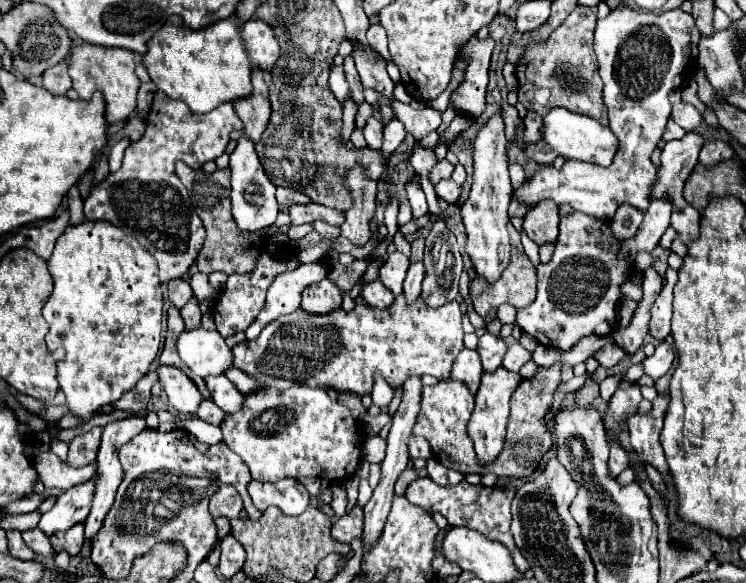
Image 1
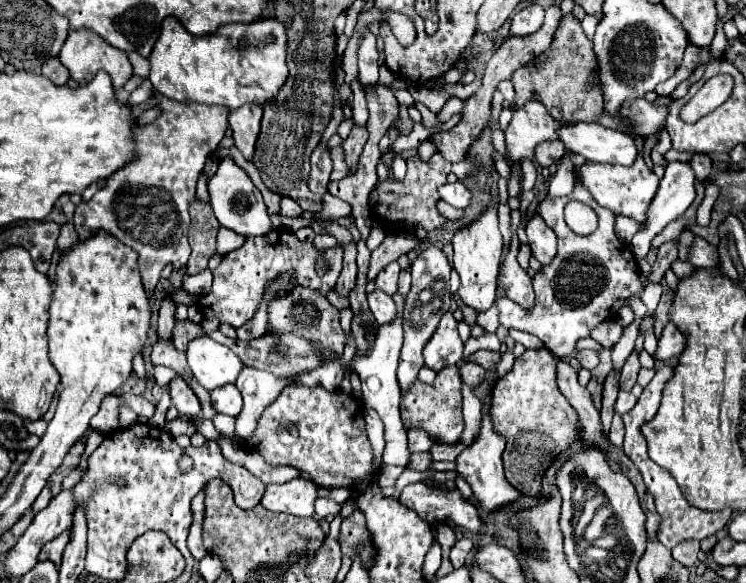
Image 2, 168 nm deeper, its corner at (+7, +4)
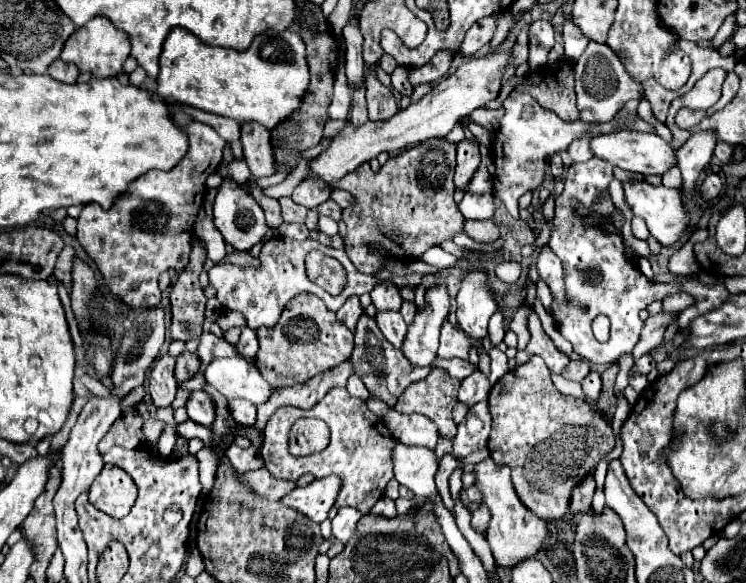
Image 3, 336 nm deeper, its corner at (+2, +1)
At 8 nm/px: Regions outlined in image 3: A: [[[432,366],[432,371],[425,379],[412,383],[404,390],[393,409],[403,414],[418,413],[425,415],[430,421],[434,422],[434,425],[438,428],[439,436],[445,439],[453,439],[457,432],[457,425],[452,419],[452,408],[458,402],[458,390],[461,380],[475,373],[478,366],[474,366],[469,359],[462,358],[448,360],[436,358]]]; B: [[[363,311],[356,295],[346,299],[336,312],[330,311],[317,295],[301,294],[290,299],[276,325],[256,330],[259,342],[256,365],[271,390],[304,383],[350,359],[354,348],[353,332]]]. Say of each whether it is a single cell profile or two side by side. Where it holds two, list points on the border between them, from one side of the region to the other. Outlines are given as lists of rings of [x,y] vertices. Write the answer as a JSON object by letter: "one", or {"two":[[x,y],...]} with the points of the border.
{"A":{"two":[[433,366],[444,369],[450,375],[460,380]]},"B":{"two":[[335,312],[336,317],[353,331]]}}

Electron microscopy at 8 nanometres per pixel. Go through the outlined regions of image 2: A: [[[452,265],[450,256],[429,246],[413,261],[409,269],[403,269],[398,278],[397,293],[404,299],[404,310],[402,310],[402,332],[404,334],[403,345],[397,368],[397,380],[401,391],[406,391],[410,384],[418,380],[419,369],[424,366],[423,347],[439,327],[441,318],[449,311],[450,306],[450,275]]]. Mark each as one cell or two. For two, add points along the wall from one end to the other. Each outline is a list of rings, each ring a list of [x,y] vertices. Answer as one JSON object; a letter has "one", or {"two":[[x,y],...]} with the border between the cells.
{"A":{"two":[[409,268],[411,283],[405,299]]}}

